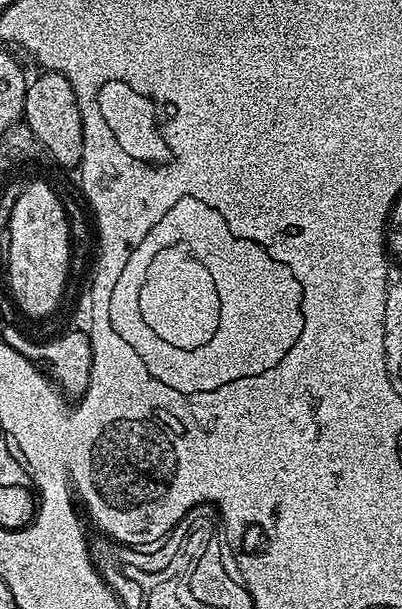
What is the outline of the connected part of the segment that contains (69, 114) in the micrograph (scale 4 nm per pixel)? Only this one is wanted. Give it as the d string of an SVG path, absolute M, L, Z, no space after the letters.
M40 72L36 79L28 82L28 91L24 101L23 125L28 125L27 133L40 141L41 151L48 154L60 166L75 171L82 160L84 133L82 116L78 108L78 96L66 76L55 72Z

